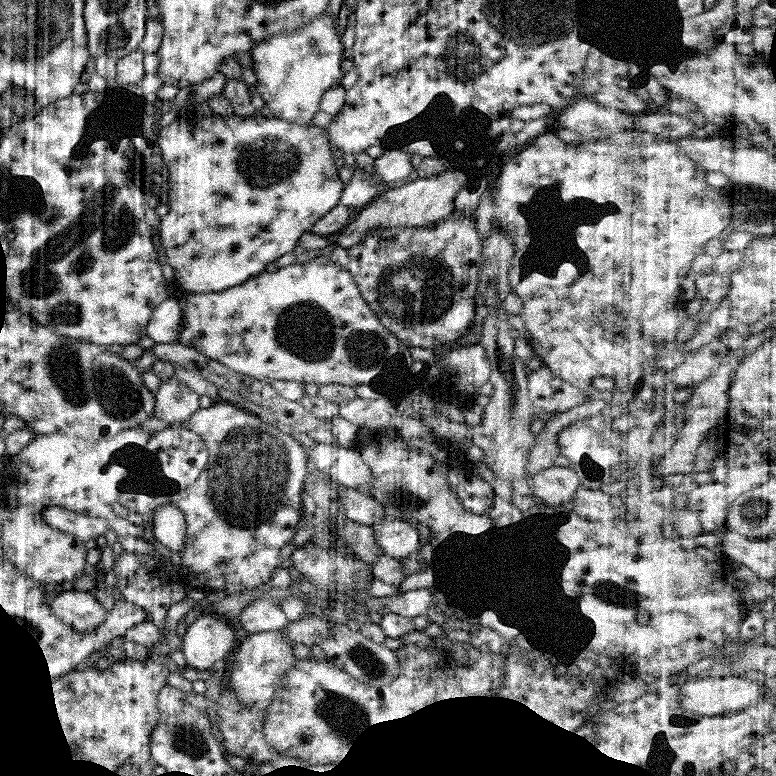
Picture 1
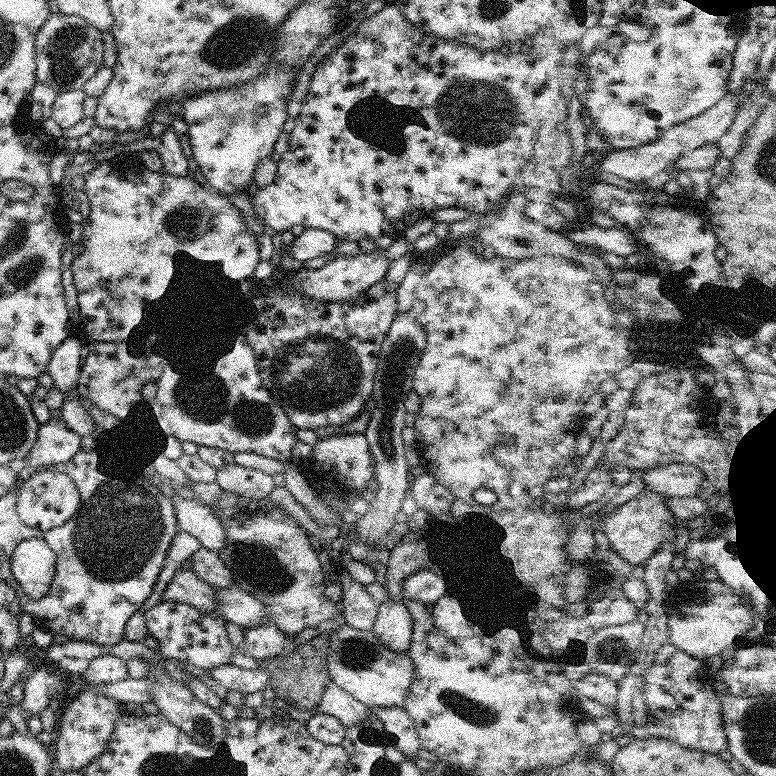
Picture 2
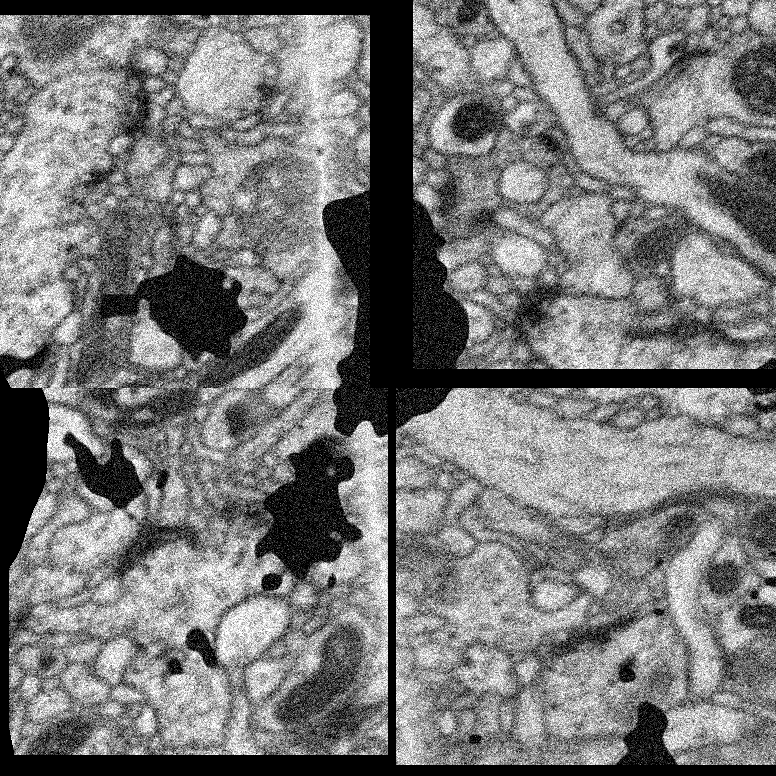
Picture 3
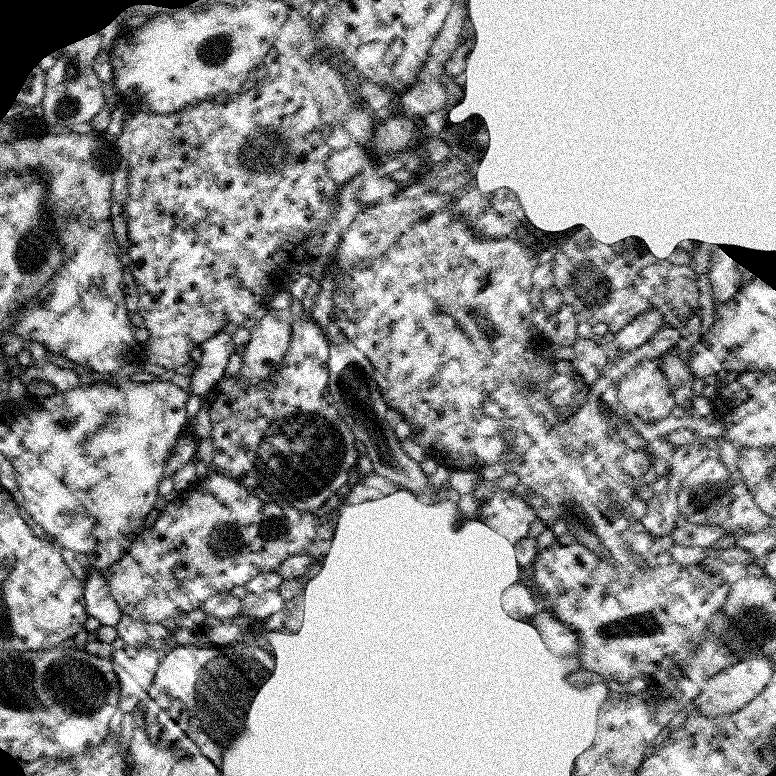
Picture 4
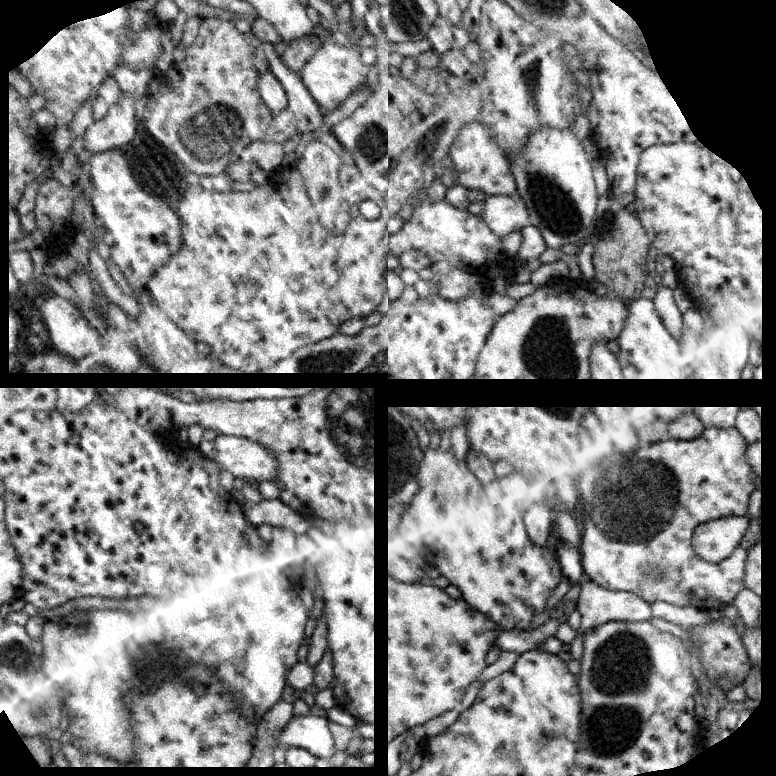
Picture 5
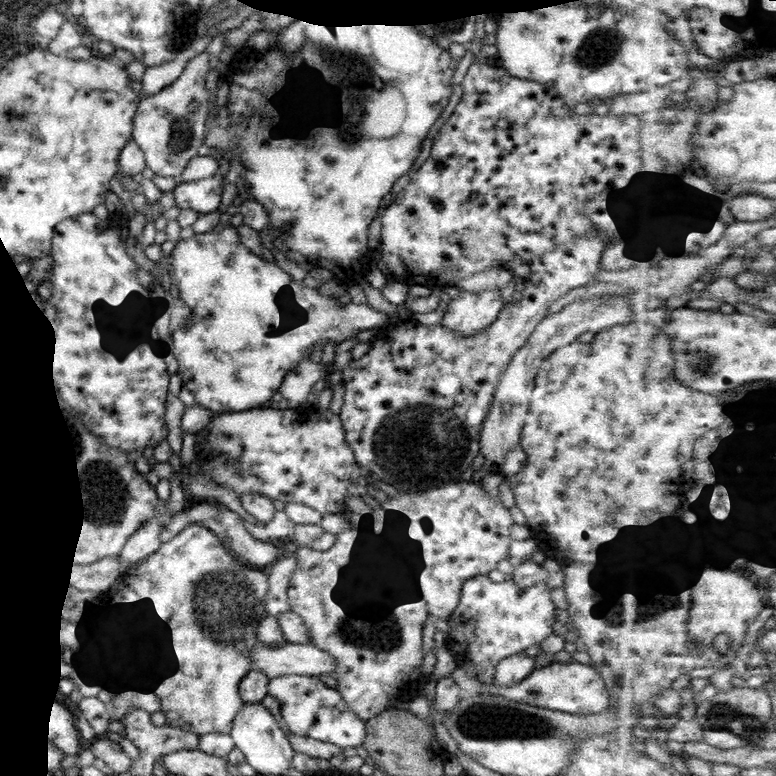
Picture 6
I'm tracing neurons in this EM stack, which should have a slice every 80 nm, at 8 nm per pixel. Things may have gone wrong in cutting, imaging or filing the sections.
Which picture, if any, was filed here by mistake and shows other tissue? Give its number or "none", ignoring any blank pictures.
3

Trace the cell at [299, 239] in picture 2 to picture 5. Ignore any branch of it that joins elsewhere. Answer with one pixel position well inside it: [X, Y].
[275, 513]

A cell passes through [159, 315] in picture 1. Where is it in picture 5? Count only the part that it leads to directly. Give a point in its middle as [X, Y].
[522, 642]

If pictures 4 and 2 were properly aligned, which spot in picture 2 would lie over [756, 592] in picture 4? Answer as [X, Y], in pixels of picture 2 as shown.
[592, 761]

